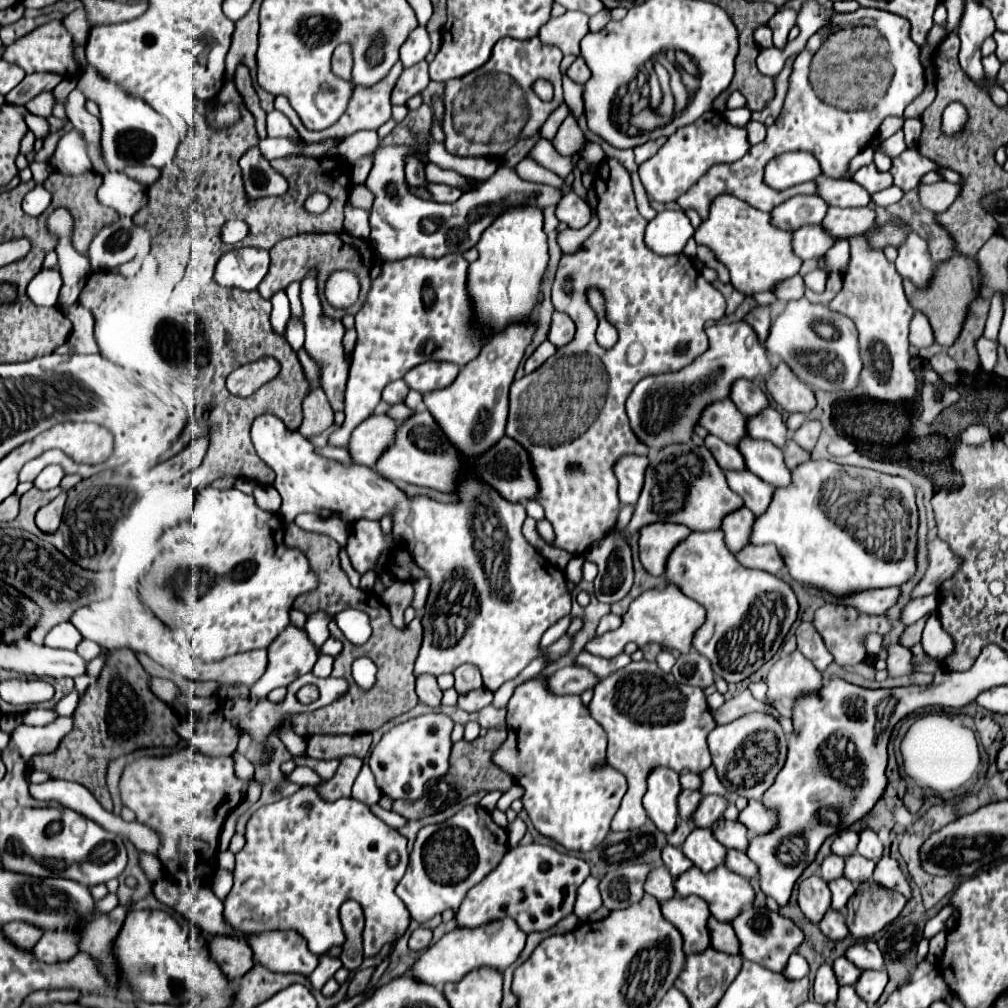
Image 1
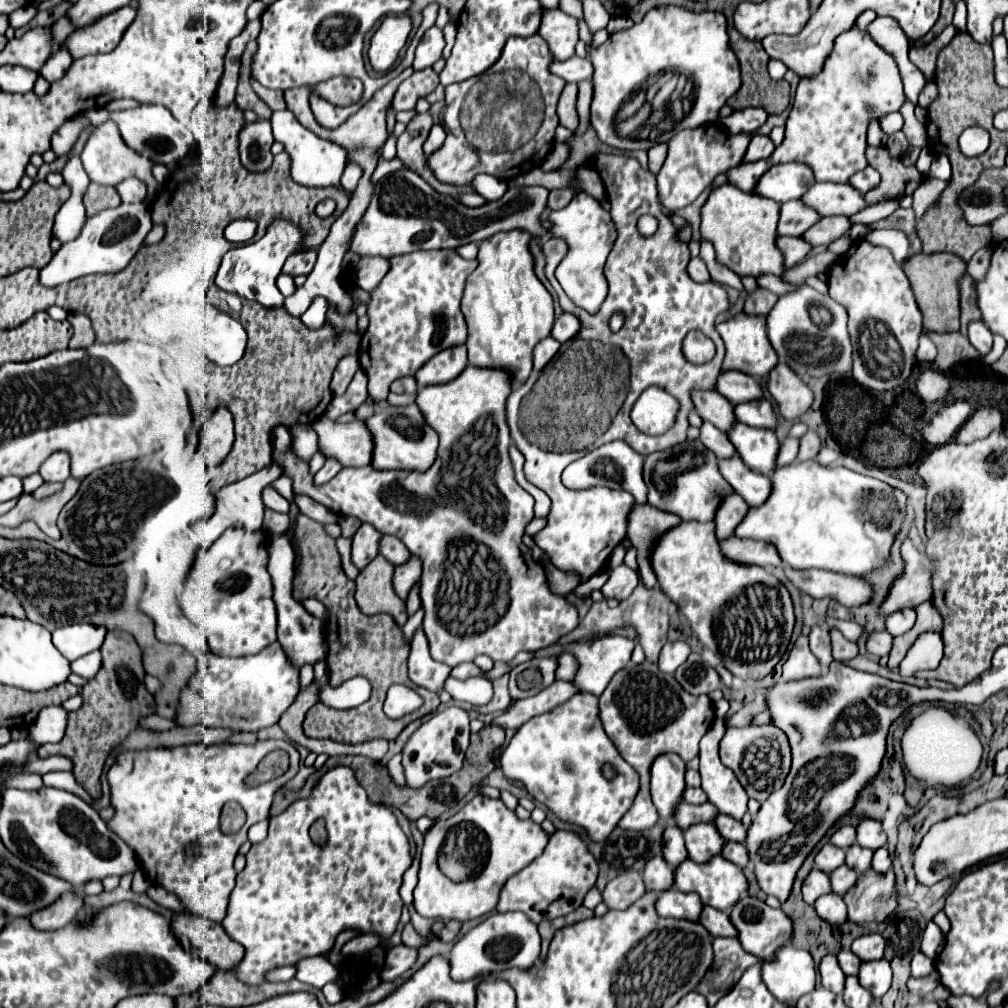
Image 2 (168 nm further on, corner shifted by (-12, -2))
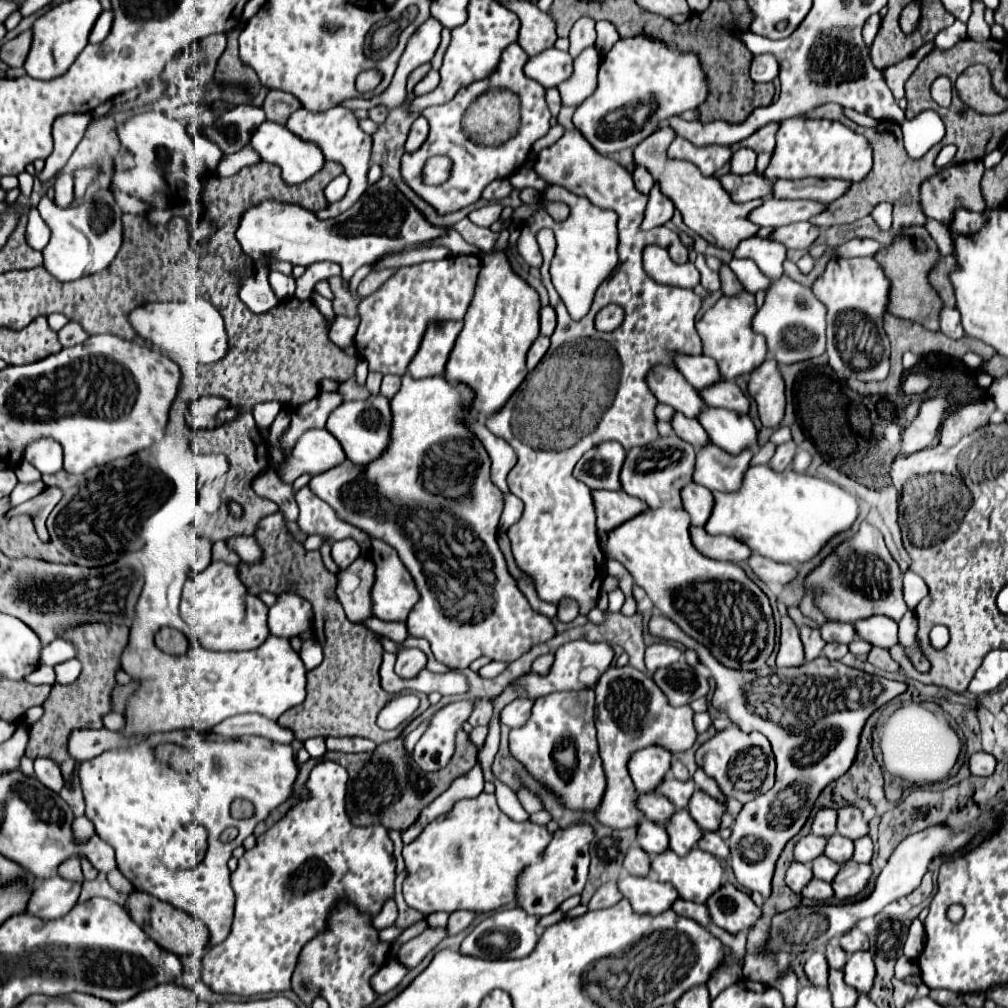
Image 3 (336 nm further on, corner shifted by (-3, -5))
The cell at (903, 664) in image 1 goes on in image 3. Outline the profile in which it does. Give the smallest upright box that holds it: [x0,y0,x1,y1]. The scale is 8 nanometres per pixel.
[821,621,855,643]

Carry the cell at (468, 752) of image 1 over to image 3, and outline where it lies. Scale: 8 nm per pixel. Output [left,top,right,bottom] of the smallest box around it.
[323,729,479,831]

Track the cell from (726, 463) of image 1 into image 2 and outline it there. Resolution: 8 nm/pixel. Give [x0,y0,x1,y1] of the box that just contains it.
[700,422,736,458]

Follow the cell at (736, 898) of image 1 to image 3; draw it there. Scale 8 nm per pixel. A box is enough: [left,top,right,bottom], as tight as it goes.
[651,847,723,903]

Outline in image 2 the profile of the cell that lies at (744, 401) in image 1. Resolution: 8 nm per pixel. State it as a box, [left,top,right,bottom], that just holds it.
[718,372,762,404]

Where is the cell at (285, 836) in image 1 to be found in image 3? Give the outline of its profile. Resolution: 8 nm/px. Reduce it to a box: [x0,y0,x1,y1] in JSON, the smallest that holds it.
[201,761,395,997]

